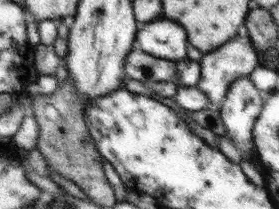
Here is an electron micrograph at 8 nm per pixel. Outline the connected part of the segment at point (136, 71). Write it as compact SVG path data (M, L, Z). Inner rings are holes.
M134 47L127 55L124 70L127 78L133 78L133 80L141 82L171 81L178 84L175 62L159 60L159 58L141 51L138 47Z

